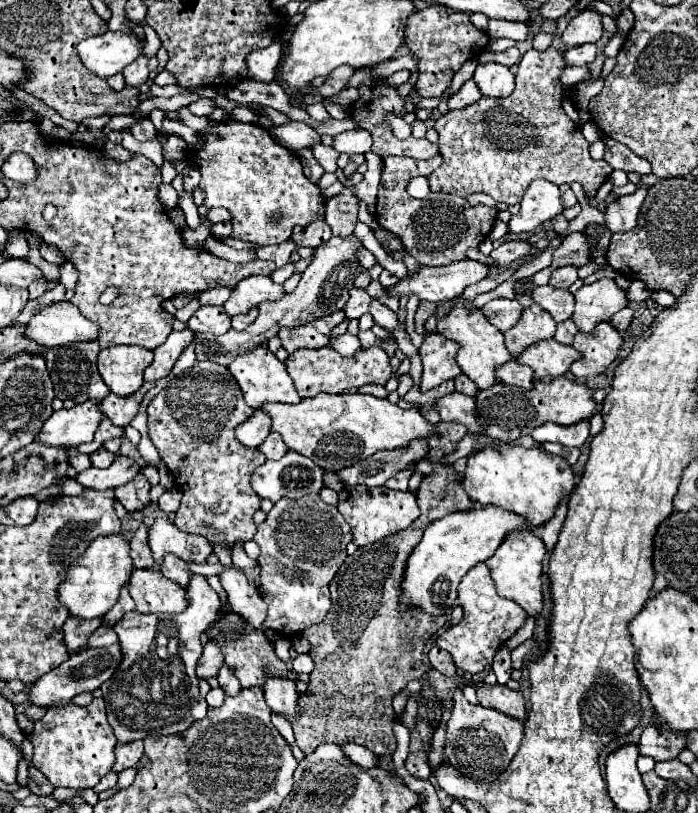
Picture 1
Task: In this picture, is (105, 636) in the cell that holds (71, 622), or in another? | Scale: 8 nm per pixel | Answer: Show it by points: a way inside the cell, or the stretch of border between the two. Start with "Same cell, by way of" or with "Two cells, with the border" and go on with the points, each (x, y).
Two cells, with the border (79, 652), (79, 650), (82, 647), (87, 646), (89, 638), (102, 626)

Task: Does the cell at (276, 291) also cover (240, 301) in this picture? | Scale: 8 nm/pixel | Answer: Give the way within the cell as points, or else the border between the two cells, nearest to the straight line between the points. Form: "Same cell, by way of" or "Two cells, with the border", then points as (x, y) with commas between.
Same cell, by way of (254, 290)

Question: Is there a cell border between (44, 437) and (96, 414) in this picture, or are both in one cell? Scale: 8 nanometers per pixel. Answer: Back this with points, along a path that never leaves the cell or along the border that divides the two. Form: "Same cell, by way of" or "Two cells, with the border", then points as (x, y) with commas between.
Same cell, by way of (60, 438), (72, 428)

